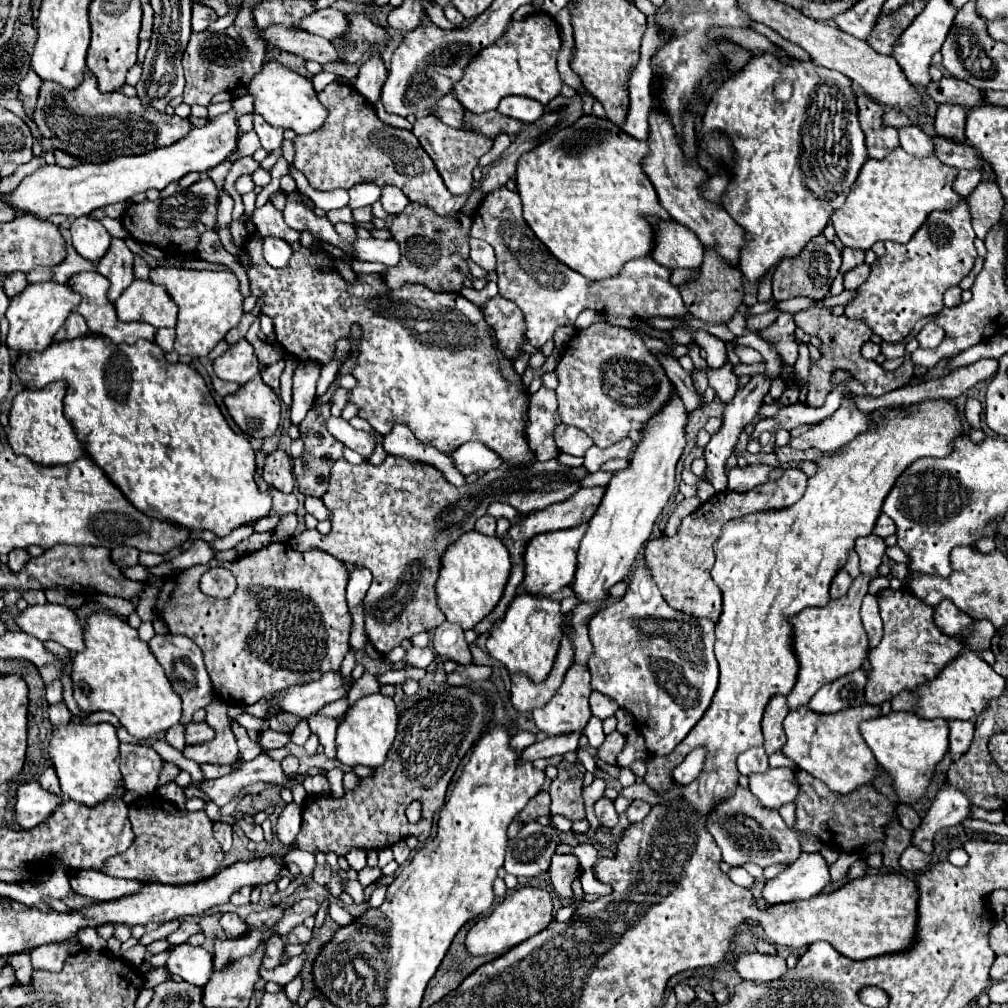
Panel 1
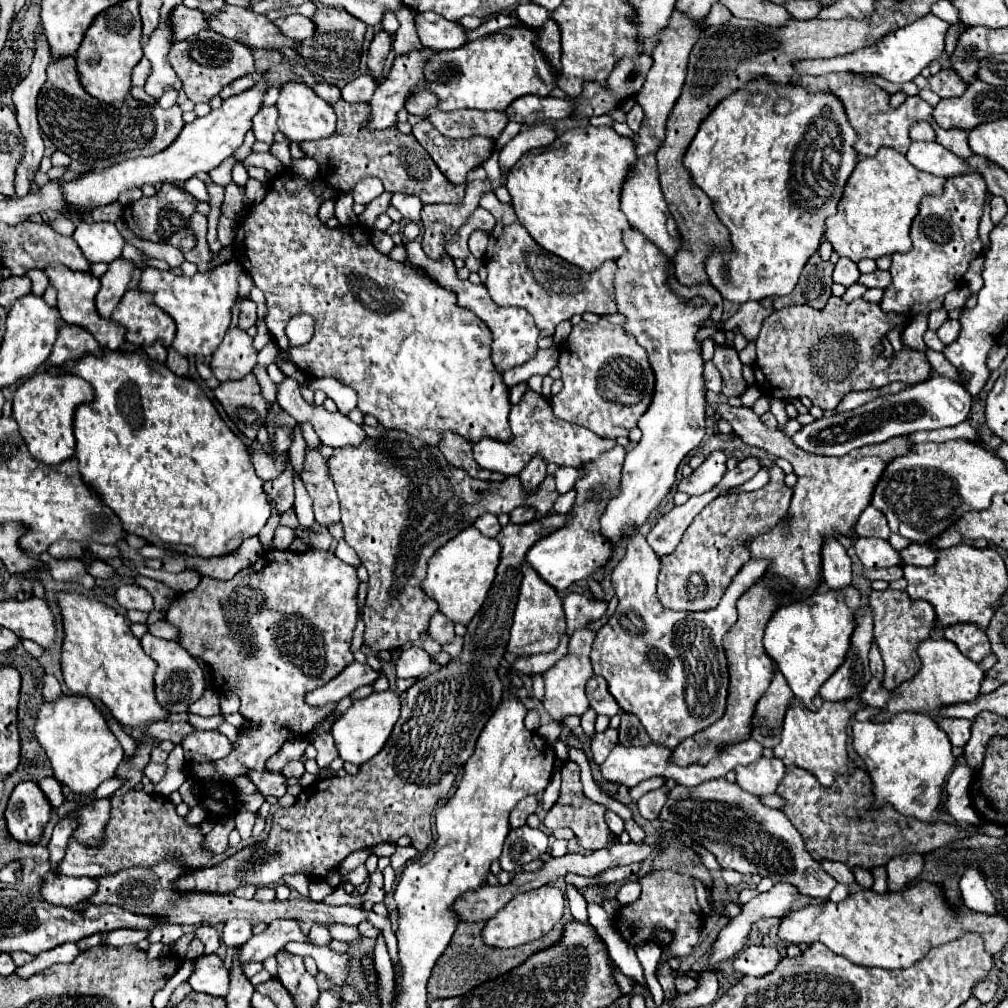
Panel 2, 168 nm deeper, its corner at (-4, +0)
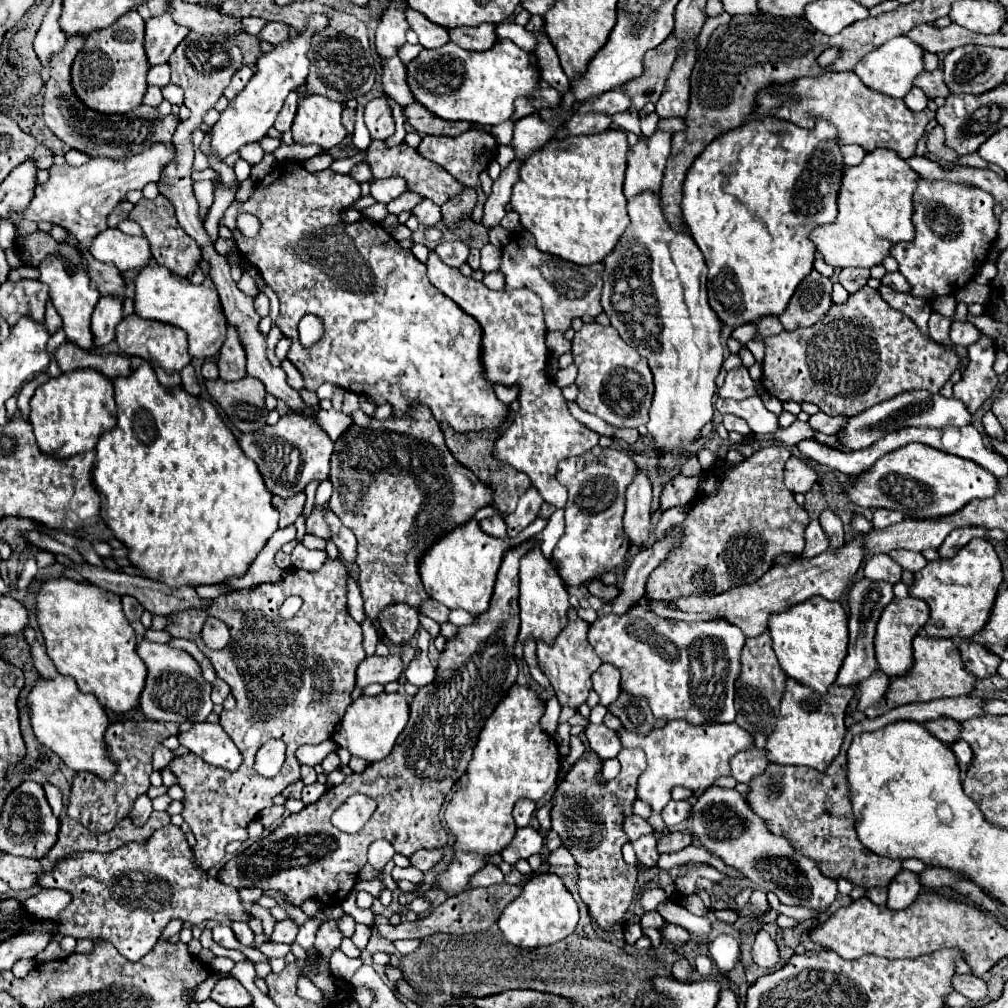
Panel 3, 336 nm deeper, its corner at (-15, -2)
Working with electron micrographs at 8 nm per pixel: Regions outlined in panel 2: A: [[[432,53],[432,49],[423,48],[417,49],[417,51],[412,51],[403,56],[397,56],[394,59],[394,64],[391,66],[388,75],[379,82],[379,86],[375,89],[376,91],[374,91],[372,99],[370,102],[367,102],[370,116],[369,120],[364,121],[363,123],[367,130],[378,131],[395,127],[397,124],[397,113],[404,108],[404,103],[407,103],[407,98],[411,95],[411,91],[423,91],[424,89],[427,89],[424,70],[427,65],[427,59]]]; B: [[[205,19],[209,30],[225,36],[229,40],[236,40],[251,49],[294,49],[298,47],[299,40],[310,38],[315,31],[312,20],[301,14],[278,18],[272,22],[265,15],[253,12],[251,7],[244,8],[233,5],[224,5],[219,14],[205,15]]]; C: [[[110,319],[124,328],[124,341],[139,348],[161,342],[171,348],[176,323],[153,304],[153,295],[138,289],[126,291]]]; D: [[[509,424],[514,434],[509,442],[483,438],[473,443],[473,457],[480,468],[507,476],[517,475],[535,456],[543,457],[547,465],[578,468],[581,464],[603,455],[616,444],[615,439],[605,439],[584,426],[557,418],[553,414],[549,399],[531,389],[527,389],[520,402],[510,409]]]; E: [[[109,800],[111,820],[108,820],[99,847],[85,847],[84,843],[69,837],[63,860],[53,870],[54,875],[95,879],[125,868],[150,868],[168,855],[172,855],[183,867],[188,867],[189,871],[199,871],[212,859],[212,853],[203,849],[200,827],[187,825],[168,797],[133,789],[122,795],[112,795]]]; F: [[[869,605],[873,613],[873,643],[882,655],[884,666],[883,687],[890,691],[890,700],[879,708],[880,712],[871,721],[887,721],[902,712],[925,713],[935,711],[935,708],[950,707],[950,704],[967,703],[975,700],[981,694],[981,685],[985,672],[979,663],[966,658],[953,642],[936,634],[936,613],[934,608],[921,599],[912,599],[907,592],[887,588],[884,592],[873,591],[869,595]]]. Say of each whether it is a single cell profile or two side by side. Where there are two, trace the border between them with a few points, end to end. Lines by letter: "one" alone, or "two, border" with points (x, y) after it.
A: one
B: two, border (273, 22), (281, 33), (298, 41)
C: one
D: one
E: one
F: two, border (933, 636), (926, 637), (915, 648), (920, 661), (920, 667), (915, 674), (890, 691)

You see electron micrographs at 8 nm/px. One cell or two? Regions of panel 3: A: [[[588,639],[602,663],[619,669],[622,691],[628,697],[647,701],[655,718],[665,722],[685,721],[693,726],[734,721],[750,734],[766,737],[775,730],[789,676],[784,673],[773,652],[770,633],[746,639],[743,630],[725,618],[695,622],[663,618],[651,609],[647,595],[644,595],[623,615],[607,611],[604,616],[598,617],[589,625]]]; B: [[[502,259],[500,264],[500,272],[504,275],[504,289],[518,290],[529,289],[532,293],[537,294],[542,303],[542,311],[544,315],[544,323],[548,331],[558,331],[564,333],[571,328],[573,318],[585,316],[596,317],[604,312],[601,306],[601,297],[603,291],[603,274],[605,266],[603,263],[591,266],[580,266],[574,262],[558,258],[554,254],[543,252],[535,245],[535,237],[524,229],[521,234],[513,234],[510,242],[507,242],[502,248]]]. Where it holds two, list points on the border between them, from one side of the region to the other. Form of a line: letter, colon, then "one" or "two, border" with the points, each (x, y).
A: two, border (746, 639), (742, 646), (741, 673), (736, 683), (733, 703), (736, 710), (734, 721)
B: one

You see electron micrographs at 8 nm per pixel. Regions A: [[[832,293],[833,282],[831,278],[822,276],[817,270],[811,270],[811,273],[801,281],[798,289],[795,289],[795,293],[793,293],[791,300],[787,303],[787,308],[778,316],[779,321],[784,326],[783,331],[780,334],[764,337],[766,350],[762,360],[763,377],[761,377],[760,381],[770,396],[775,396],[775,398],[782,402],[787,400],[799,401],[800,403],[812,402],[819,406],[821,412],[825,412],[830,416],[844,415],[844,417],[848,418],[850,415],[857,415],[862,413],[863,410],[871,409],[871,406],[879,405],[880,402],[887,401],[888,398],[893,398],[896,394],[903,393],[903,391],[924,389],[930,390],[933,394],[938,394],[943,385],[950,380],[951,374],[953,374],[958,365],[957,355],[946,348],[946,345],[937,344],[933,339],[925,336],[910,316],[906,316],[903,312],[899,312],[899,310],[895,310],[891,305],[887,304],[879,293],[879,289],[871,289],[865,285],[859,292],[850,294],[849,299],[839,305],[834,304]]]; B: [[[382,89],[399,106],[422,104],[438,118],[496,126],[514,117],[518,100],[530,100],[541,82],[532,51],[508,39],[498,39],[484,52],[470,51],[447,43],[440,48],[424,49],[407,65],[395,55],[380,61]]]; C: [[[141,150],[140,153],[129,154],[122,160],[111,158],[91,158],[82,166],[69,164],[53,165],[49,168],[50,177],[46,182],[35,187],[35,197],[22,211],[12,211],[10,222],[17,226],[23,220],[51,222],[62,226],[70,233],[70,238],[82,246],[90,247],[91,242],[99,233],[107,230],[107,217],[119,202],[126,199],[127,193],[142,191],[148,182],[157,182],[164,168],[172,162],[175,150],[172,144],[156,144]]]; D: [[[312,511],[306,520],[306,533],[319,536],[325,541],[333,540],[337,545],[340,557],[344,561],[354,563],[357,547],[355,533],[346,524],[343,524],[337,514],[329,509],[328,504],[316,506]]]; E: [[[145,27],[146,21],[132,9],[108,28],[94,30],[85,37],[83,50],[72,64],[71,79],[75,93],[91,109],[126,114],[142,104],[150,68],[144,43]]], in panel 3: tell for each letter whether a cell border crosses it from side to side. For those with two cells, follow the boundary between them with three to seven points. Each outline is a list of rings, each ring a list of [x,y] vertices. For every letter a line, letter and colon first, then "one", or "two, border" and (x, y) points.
A: two, border (834, 304), (826, 315), (813, 325), (796, 327), (789, 330), (784, 329)
B: two, border (406, 65), (406, 81), (416, 100)
C: one
D: two, border (324, 506), (323, 517), (328, 526), (330, 538)
E: one

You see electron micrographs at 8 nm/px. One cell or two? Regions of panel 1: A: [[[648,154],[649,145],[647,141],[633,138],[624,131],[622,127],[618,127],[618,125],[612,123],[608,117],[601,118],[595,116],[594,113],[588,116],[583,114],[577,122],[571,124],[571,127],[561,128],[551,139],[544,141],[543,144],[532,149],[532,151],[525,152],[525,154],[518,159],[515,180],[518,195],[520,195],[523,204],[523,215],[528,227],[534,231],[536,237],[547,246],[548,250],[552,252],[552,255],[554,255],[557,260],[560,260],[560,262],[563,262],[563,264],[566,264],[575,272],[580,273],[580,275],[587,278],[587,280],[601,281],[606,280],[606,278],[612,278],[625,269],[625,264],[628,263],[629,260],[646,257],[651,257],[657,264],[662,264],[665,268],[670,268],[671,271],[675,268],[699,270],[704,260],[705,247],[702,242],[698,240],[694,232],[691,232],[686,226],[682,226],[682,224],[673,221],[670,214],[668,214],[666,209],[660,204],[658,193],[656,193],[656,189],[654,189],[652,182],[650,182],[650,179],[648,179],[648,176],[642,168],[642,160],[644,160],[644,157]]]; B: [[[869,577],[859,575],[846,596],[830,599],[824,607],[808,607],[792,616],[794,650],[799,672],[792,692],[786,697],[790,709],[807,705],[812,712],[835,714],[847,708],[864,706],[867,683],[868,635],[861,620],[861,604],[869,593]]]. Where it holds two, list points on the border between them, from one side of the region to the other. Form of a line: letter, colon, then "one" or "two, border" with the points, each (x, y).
A: two, border (672, 221), (656, 218), (652, 218), (649, 221), (652, 225), (654, 239), (651, 256)
B: two, border (865, 668), (855, 669), (831, 682), (825, 683), (811, 696), (807, 704)

